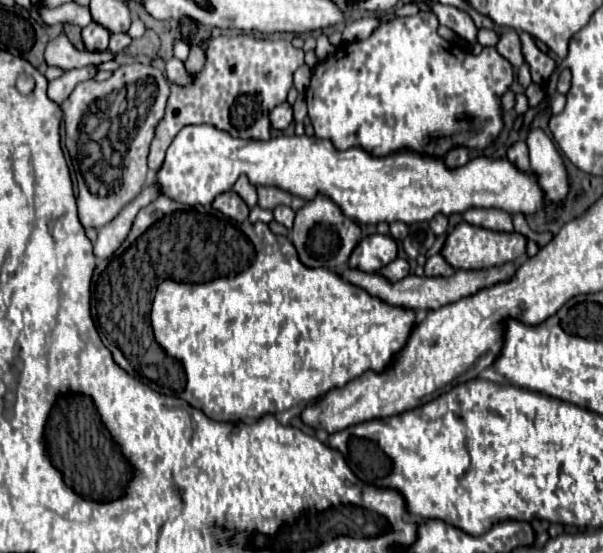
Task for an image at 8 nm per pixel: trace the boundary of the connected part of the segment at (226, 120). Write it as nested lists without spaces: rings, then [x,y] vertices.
[[[253,35],[215,37],[207,47],[207,65],[195,73],[195,81],[187,87],[171,85],[171,97],[165,117],[157,125],[155,139],[149,151],[149,169],[153,173],[163,165],[167,145],[183,125],[215,125],[251,141],[269,141],[269,109],[283,103],[293,85],[293,73],[303,65],[303,49],[297,49],[287,39],[263,39]]]

